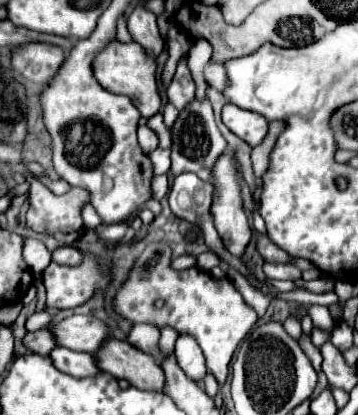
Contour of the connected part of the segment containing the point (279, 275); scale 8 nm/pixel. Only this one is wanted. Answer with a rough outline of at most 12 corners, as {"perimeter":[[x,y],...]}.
{"perimeter":[[264,263],[264,273],[278,281],[298,281],[302,271],[294,265]]}

